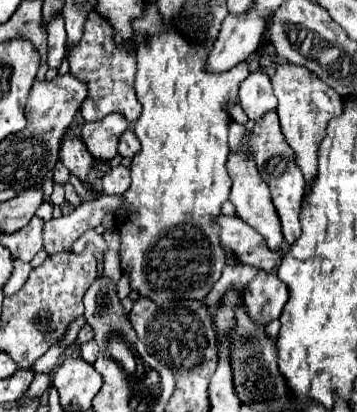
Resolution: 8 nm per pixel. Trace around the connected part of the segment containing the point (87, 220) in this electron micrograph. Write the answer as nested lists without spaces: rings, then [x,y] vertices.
[[[101,195],[101,199],[91,203],[81,203],[69,215],[61,215],[59,219],[45,221],[43,229],[43,247],[49,255],[71,251],[73,243],[89,229],[101,225],[101,219],[107,211],[117,211],[123,205],[123,197]]]

